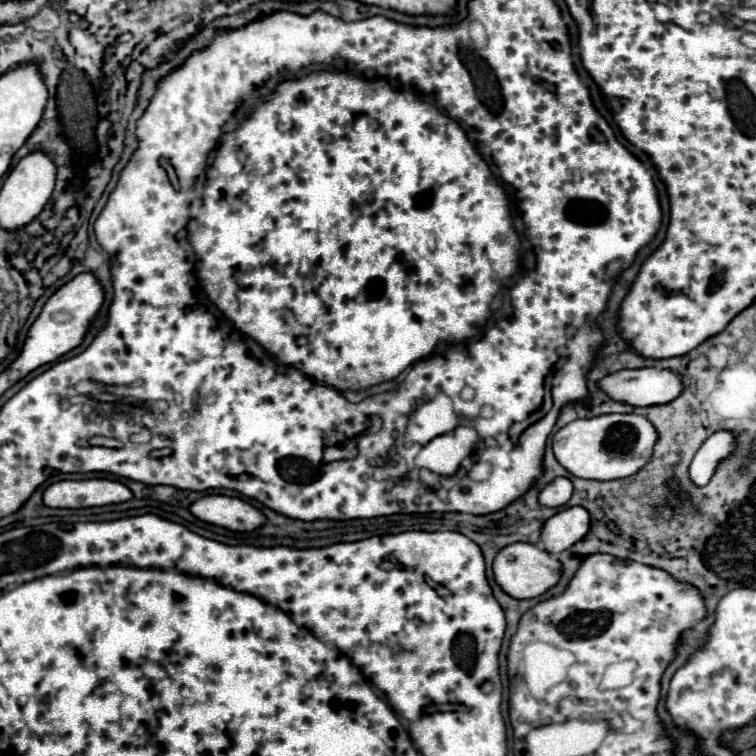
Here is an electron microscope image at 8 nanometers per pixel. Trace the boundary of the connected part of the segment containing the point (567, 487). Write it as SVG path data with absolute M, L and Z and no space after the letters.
M556 478L540 492L538 500L542 506L556 508L556 506L564 506L572 498L572 492L574 492L574 486L568 478Z

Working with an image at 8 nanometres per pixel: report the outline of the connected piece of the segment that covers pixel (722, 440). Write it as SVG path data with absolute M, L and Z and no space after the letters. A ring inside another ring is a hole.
M718 430L714 432L696 452L692 464L690 464L690 478L694 484L704 486L708 480L712 480L718 464L726 460L738 446L736 434L728 430Z

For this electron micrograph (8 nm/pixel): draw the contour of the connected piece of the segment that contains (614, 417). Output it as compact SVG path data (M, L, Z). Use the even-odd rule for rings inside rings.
M604 414L596 418L574 420L554 434L552 450L558 462L570 474L590 480L616 480L634 476L642 470L654 452L658 432L654 424L638 414Z

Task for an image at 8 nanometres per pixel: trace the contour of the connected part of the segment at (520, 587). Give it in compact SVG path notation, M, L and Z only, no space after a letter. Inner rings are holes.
M510 544L502 548L494 560L494 578L500 584L500 588L510 594L512 598L536 598L544 592L548 592L552 586L558 584L562 576L562 564L556 556L542 550L538 544Z

